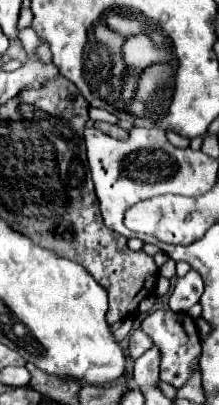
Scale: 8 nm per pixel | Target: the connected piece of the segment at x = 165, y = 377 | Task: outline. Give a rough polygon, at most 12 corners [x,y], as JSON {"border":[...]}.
{"border":[[153,310],[141,330],[161,350],[161,380],[181,388],[199,370],[187,312]]}

